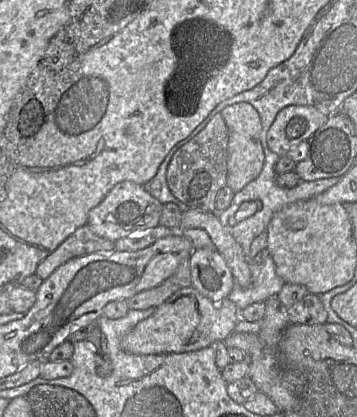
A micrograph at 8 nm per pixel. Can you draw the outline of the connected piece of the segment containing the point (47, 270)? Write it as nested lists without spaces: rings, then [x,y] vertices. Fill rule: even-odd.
[[[85,224],[79,227],[54,252],[40,262],[35,274],[45,280],[57,268],[71,259],[112,250],[115,250],[115,242],[94,234],[89,226]]]

